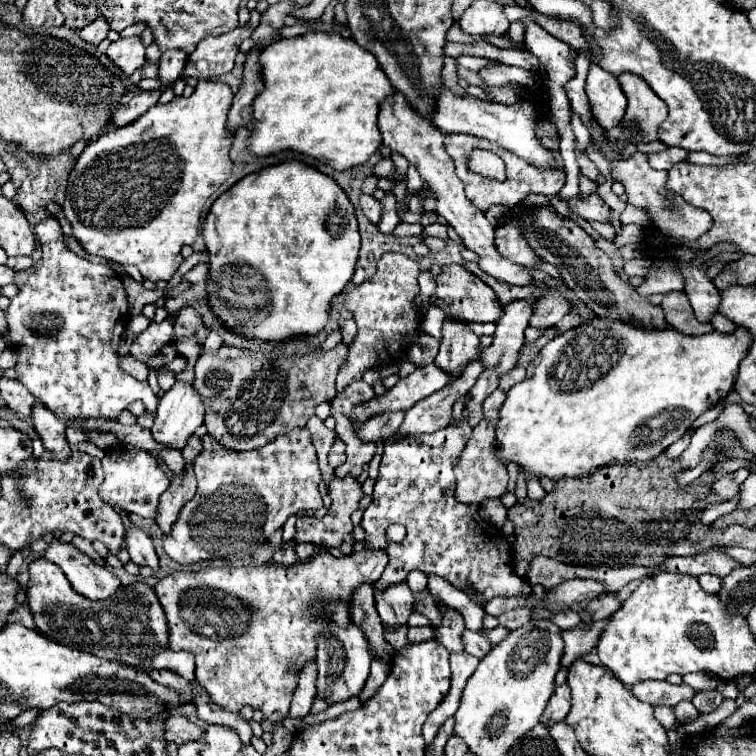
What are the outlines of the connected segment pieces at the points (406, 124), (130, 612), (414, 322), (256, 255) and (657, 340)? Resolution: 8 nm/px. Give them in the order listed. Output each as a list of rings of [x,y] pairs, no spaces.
[[[395,91],[391,97],[387,97],[381,103],[379,131],[383,135],[383,145],[387,145],[391,151],[403,153],[409,159],[409,163],[413,163],[419,169],[423,181],[429,187],[433,187],[433,191],[437,195],[437,213],[441,217],[445,217],[449,225],[455,227],[455,231],[463,239],[465,247],[479,255],[479,267],[487,275],[491,275],[503,283],[519,285],[519,287],[531,285],[533,277],[531,277],[529,269],[515,265],[513,261],[505,259],[495,249],[495,227],[487,221],[483,211],[475,209],[475,205],[471,205],[471,201],[467,201],[467,195],[463,191],[463,181],[455,175],[455,167],[451,165],[451,157],[447,157],[447,151],[443,149],[445,133],[441,129],[437,129],[427,117],[415,113],[415,109],[411,109],[409,101],[399,91]]]
[[[37,557],[29,563],[27,603],[41,635],[97,657],[135,665],[135,661],[143,661],[153,657],[159,649],[167,649],[165,613],[149,585],[143,585],[143,593],[139,585],[131,585],[119,589],[117,597],[113,599],[87,601],[87,597],[81,597],[75,593],[75,589],[71,589],[65,573],[59,567],[43,557]]]
[[[385,253],[379,259],[377,273],[371,281],[365,281],[361,285],[349,283],[345,305],[351,309],[359,331],[349,347],[347,363],[337,373],[337,393],[341,393],[351,381],[361,379],[363,373],[371,367],[399,365],[399,361],[409,351],[409,345],[419,337],[423,317],[413,303],[413,299],[419,295],[419,273],[419,265],[413,259],[401,253]]]
[[[299,161],[265,167],[225,191],[207,213],[203,239],[209,253],[207,303],[213,315],[229,331],[269,343],[285,343],[323,331],[331,299],[351,281],[359,253],[359,229],[351,201],[331,177]]]
[[[589,323],[577,325],[577,327],[557,335],[555,339],[551,339],[535,357],[533,367],[529,365],[527,379],[507,391],[507,401],[503,403],[503,409],[499,411],[499,423],[495,429],[495,447],[499,447],[497,455],[505,465],[507,463],[519,465],[525,473],[525,479],[549,477],[553,481],[559,481],[563,477],[587,477],[595,469],[611,465],[611,463],[625,465],[631,461],[649,461],[649,459],[657,457],[659,453],[663,453],[673,441],[683,437],[683,433],[689,429],[689,425],[701,413],[705,413],[709,407],[717,405],[721,399],[725,399],[729,395],[729,391],[733,389],[733,383],[735,383],[735,377],[737,377],[737,367],[739,367],[741,359],[745,357],[749,345],[751,345],[751,333],[747,333],[747,329],[743,329],[743,327],[739,327],[731,335],[711,331],[711,333],[699,335],[699,337],[687,337],[687,335],[675,331],[673,327],[657,331],[657,329],[647,329],[647,327],[633,327],[627,323],[613,323],[607,329],[595,329]]]

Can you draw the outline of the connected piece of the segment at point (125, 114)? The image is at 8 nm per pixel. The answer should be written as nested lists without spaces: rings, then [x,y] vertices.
[[[143,91],[143,93],[133,95],[127,103],[119,105],[111,113],[111,125],[125,127],[125,125],[133,123],[137,117],[141,117],[147,109],[151,109],[159,101],[159,95],[161,95],[161,91]]]

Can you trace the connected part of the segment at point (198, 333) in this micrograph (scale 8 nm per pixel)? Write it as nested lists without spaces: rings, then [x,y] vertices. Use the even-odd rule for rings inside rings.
[[[183,307],[175,313],[175,323],[173,323],[173,339],[171,343],[177,343],[181,339],[195,339],[199,345],[205,343],[205,337],[207,337],[207,329],[203,327],[201,319],[197,317],[195,309],[191,307]]]

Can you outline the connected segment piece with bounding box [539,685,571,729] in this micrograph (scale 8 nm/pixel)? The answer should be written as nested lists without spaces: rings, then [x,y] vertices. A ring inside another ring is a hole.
[[[569,685],[555,687],[555,691],[553,691],[553,695],[551,695],[539,723],[549,729],[553,723],[565,719],[569,707],[571,707],[571,689],[569,689]]]

